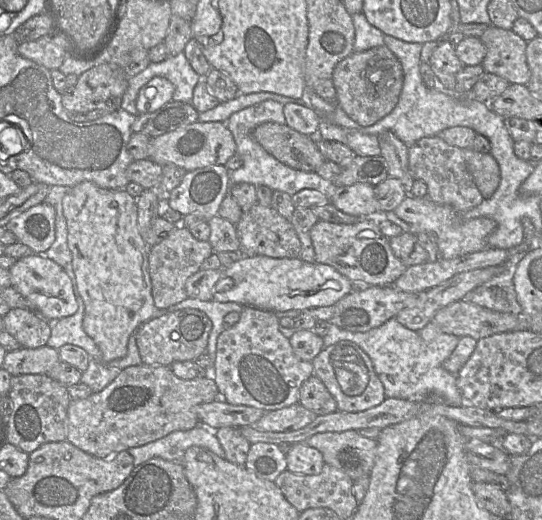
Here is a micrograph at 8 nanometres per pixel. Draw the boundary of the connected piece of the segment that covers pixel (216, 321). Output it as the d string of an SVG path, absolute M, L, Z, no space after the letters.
M187 298L166 309L156 309L152 315L153 318L160 317L166 313L183 309L196 309L203 312L212 322L212 328L209 334L206 347L206 354L209 356L211 367L216 358L217 339L223 329L223 319L230 312L240 313L245 306L236 302L218 302L215 300L202 301L194 298Z

